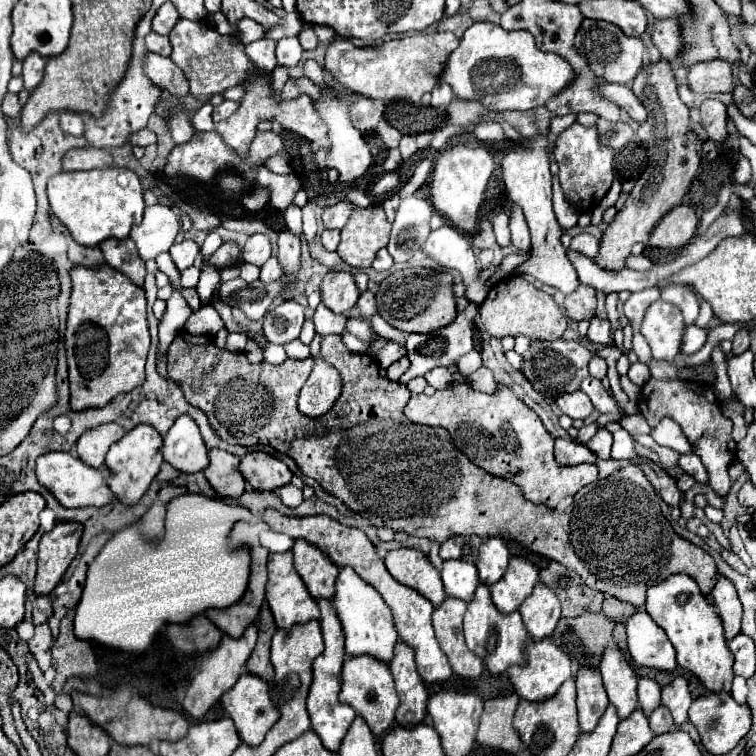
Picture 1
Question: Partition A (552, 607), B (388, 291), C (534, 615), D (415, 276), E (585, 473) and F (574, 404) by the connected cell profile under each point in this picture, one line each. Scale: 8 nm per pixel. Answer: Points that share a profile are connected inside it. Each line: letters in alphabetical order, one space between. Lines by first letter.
A C
B D
E
F

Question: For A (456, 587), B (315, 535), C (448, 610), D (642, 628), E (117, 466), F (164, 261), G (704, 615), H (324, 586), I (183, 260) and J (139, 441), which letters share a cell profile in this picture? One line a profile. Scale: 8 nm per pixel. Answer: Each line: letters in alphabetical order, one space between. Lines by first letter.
A
B
C
D
E J
F
G
H
I

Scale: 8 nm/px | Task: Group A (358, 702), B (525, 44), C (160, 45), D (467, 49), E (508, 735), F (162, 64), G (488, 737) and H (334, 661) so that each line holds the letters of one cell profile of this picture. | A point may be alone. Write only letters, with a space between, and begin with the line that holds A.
A
B D
C
E G
F
H

